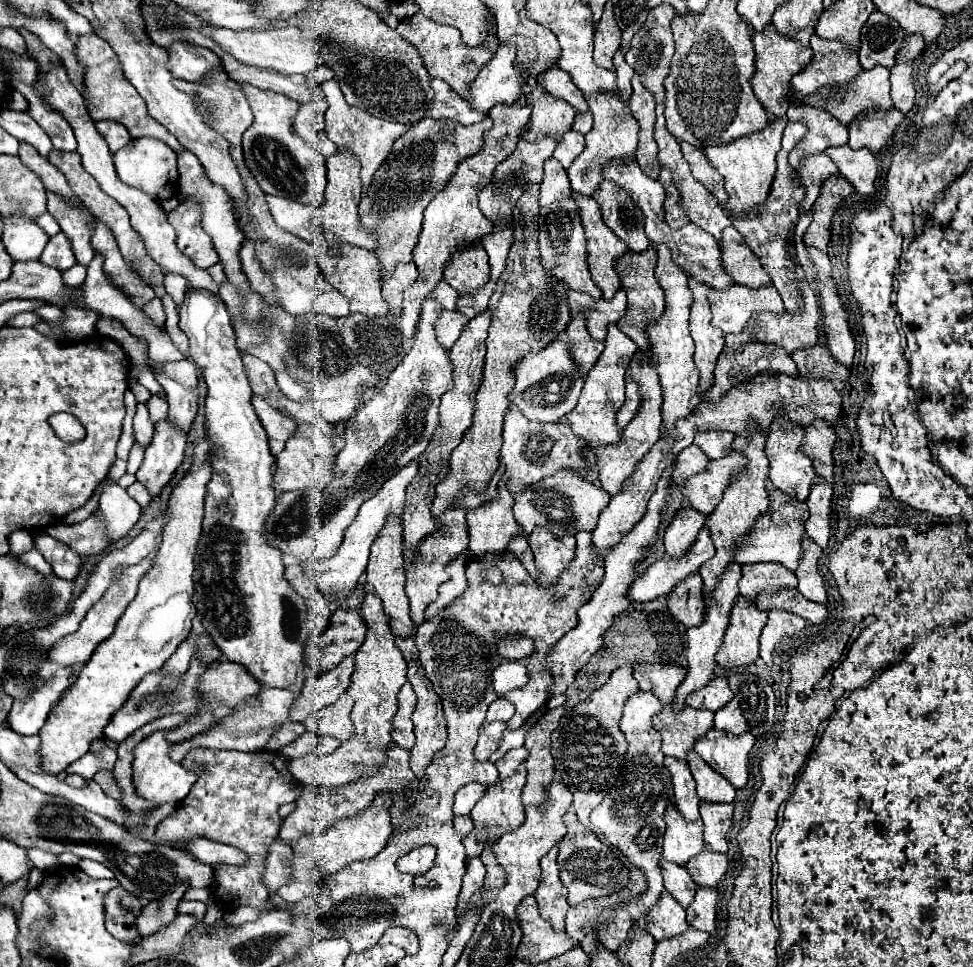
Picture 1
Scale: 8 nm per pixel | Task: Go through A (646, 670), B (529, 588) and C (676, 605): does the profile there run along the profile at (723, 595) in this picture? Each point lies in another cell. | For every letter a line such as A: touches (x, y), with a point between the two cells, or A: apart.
A: touches (679, 685)
B: apart
C: touches (702, 620)

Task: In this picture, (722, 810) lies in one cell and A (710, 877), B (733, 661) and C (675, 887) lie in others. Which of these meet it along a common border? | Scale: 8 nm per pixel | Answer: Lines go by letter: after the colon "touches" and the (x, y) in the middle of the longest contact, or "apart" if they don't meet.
A: touches (716, 851)
B: apart
C: apart

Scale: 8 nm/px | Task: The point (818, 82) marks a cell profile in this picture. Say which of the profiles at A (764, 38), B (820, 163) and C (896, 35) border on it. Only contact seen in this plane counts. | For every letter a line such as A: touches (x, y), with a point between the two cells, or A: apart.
A: touches (804, 66)
B: apart
C: touches (858, 59)

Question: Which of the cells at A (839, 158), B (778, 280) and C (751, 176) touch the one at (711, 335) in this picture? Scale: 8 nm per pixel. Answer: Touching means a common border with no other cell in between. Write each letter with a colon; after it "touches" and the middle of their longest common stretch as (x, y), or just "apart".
A: apart
B: apart
C: apart

